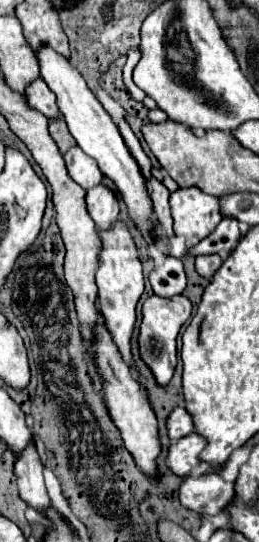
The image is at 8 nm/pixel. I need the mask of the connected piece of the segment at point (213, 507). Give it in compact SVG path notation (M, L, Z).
M205 473L201 477L185 477L179 487L179 501L195 513L217 515L233 493L233 483L225 483L219 473Z

